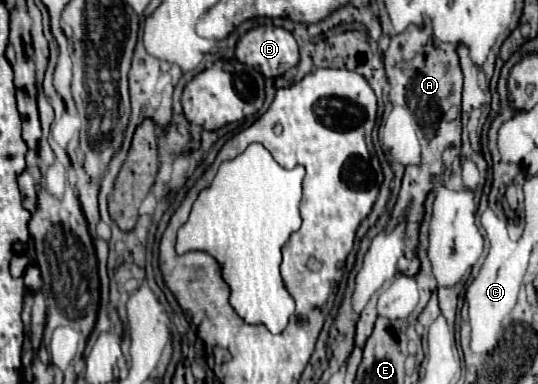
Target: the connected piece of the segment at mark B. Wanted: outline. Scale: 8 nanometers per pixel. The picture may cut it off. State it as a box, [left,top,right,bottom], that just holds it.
[235,26,299,78]

